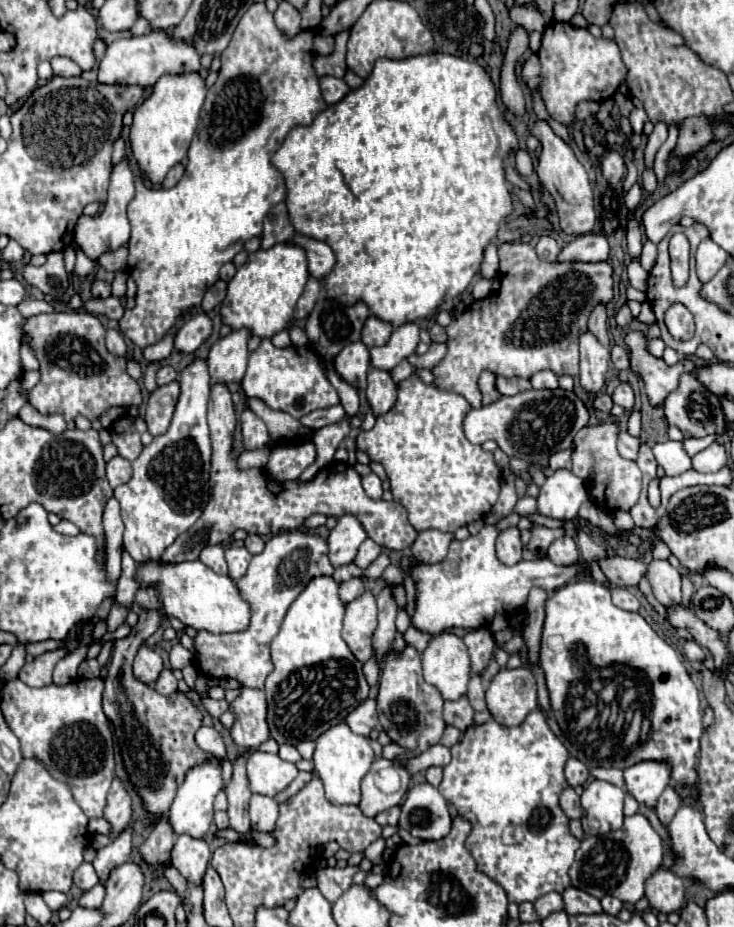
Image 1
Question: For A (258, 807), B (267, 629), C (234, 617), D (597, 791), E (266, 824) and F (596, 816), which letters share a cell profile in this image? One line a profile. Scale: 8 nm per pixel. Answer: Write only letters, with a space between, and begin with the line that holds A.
A E
B
C
D F

